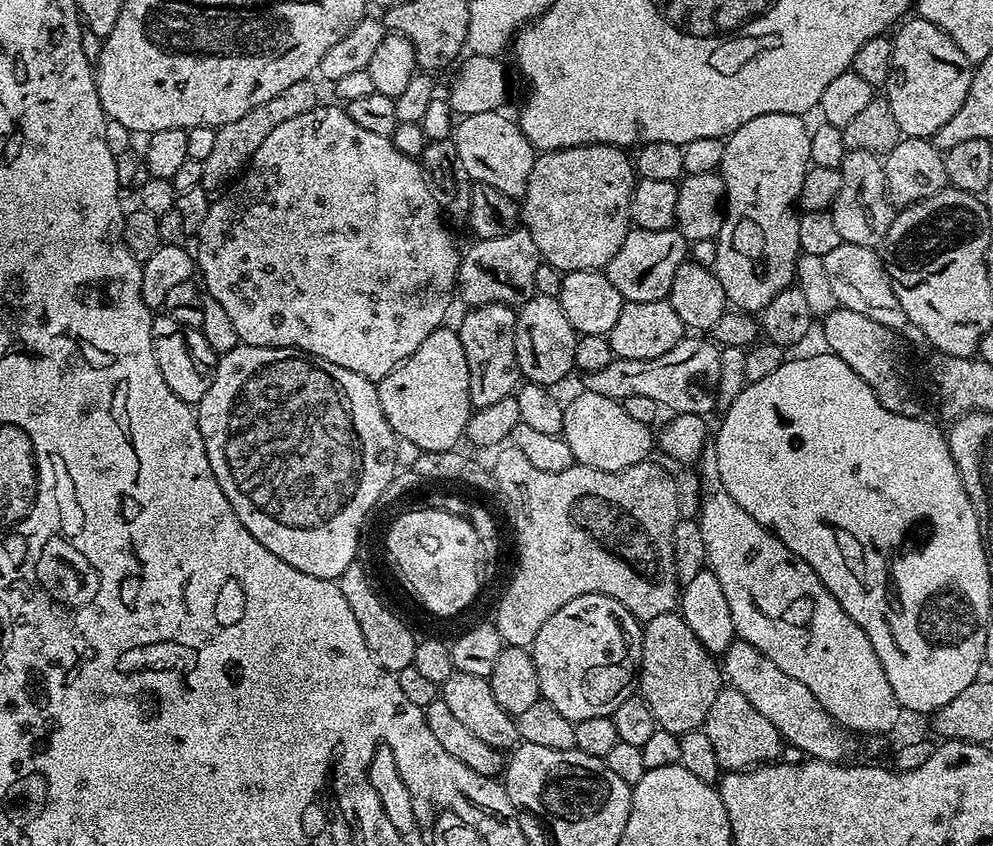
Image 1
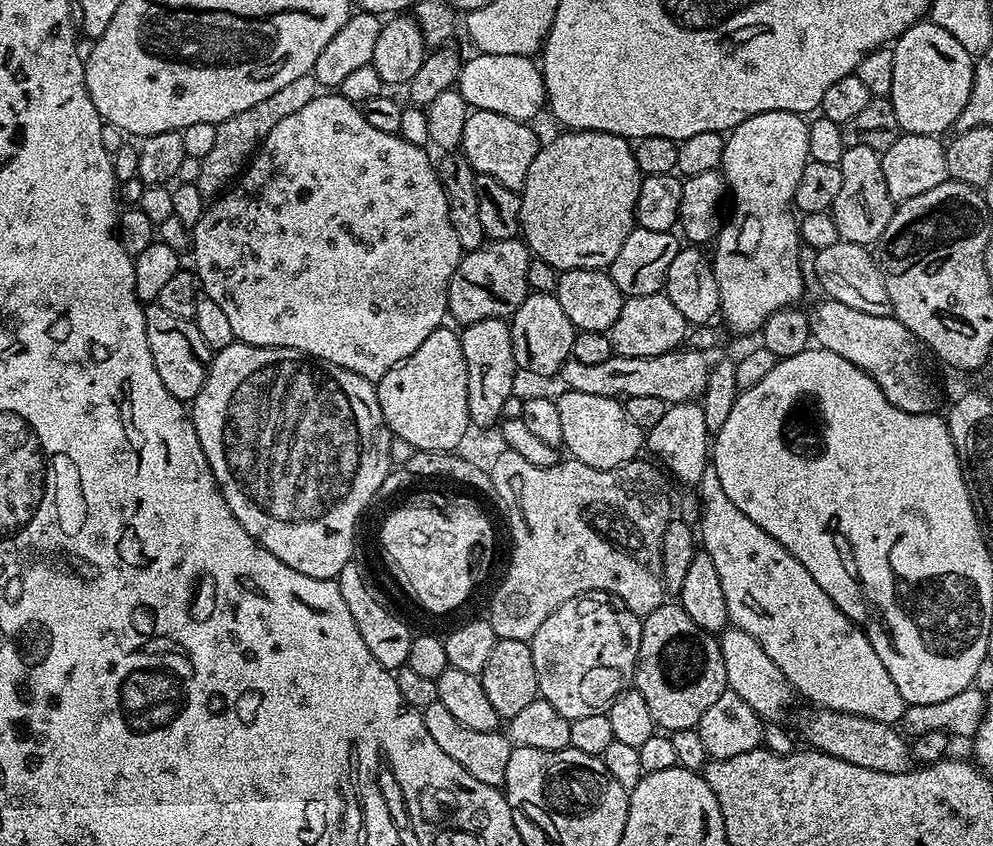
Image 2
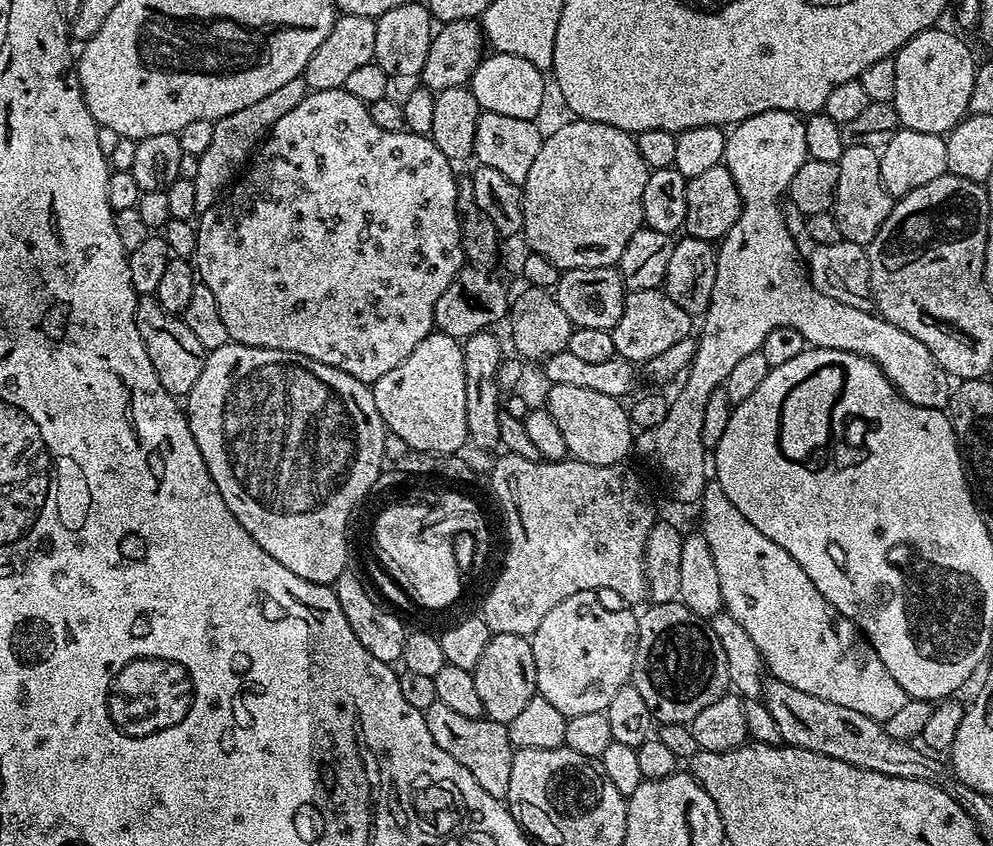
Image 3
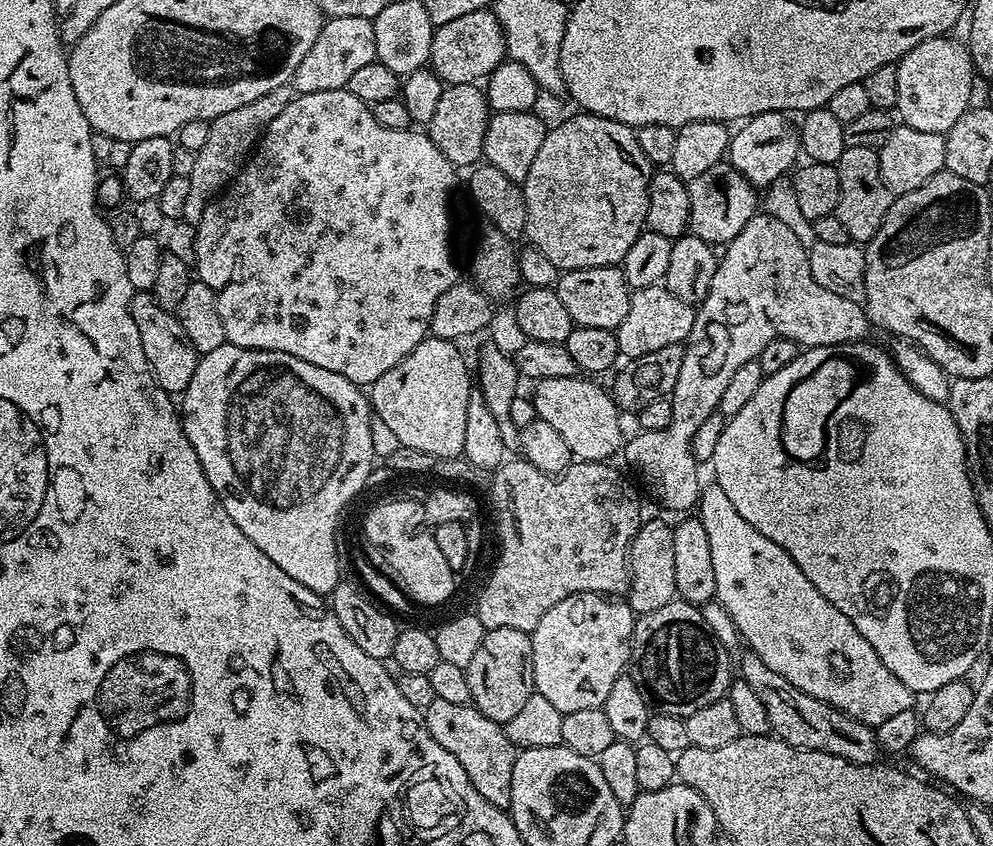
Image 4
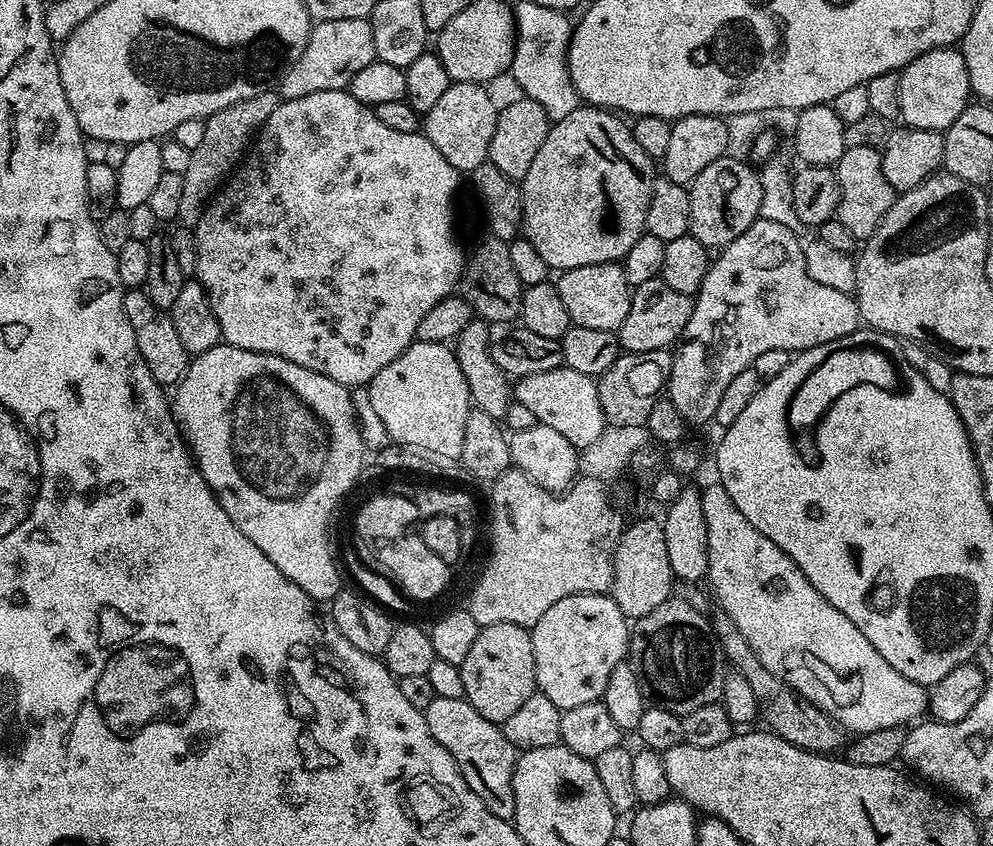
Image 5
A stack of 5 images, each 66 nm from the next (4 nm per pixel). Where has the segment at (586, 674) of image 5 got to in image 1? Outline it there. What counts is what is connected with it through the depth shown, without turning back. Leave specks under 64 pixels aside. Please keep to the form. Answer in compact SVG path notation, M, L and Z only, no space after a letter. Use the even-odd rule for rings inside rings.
M582 594L578 598L570 598L562 610L550 614L542 630L538 630L538 638L530 646L534 670L538 674L540 694L554 710L558 710L570 721L582 718L598 718L611 716L626 698L634 695L638 684L638 669L644 633L641 621L637 620L622 602L610 598L606 594Z

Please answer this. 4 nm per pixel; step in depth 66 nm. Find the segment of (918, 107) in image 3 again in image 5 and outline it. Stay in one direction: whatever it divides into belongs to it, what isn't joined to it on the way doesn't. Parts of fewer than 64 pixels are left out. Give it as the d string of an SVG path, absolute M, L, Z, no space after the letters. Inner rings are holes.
M959 47L935 48L918 58L914 58L910 63L901 68L900 89L898 99L902 102L899 119L909 128L921 128L922 130L934 130L944 132L962 114L962 110L968 107L972 96L970 78L966 74L966 62L964 55L960 53Z

